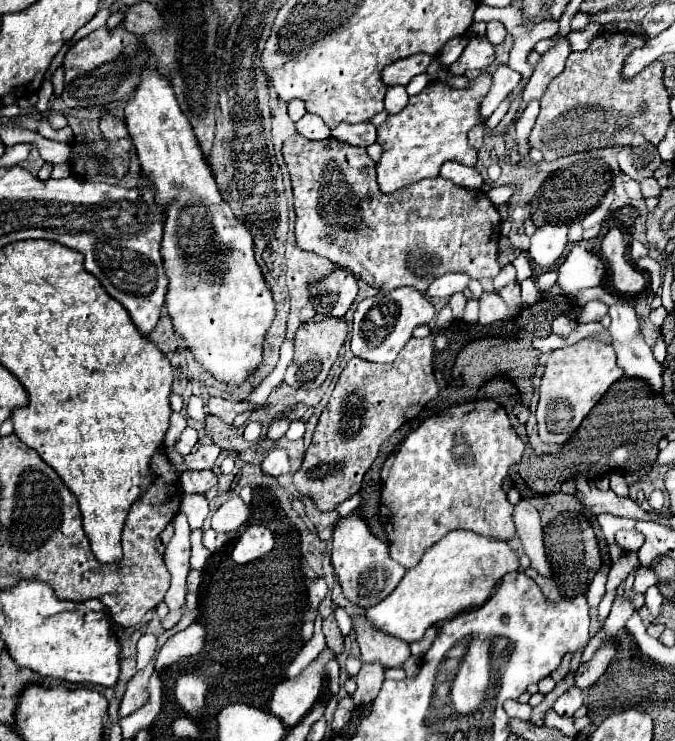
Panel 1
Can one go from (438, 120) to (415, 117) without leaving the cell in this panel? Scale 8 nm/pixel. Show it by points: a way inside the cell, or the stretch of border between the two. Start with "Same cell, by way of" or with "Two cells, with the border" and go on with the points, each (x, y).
Same cell, by way of (427, 117)

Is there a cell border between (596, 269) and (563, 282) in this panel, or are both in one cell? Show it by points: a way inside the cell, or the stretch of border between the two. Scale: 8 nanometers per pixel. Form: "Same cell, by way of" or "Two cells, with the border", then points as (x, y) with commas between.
Same cell, by way of (579, 270)

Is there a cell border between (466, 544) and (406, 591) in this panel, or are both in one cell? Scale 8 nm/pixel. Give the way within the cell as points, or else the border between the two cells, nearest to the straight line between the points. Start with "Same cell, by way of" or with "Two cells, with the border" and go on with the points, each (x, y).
Same cell, by way of (462, 543)

